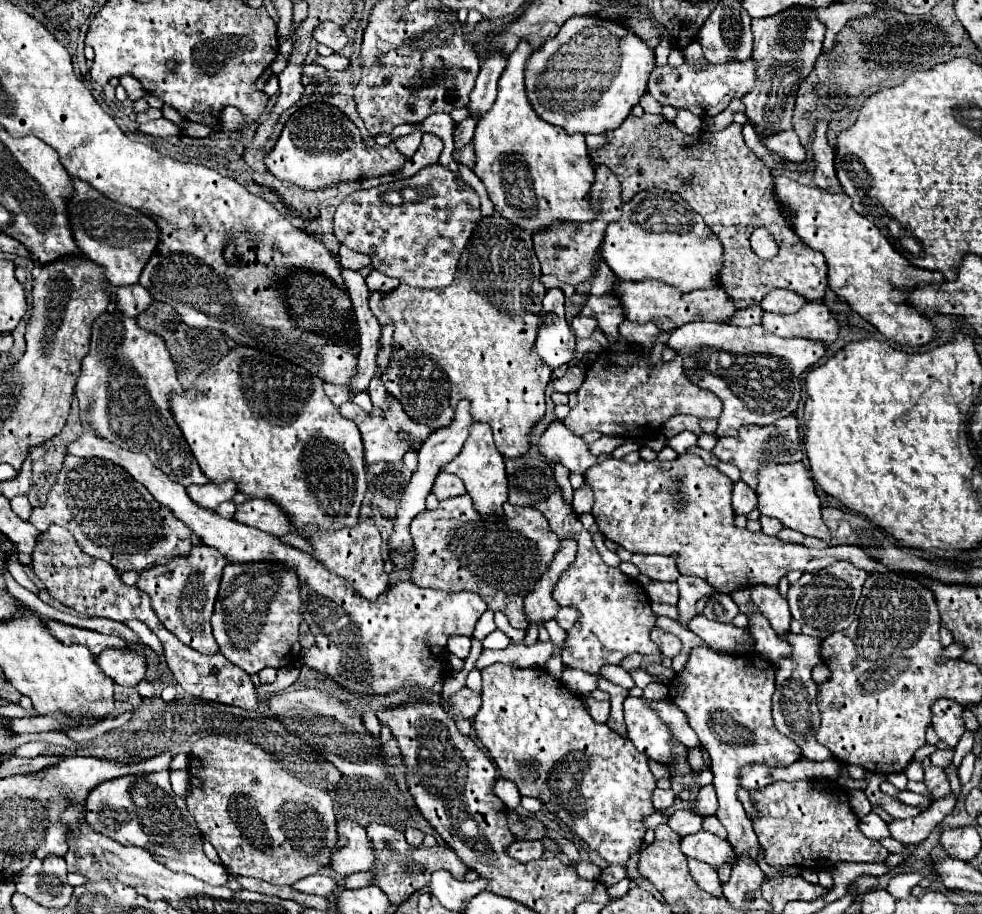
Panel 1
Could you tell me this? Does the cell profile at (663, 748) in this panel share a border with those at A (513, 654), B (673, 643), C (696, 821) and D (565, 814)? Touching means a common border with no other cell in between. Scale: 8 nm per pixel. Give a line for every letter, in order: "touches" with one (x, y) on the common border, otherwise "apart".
A: apart
B: apart
C: apart
D: touches (636, 748)

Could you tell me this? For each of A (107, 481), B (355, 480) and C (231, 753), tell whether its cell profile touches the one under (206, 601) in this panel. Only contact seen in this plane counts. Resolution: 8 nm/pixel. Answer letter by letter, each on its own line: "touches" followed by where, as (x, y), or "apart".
A: touches (167, 561)
B: apart
C: apart

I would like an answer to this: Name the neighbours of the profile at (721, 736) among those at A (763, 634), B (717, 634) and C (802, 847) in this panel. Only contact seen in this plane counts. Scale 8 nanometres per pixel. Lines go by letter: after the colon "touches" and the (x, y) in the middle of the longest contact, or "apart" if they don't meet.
A: touches (762, 657)
B: touches (725, 652)
C: touches (755, 833)

